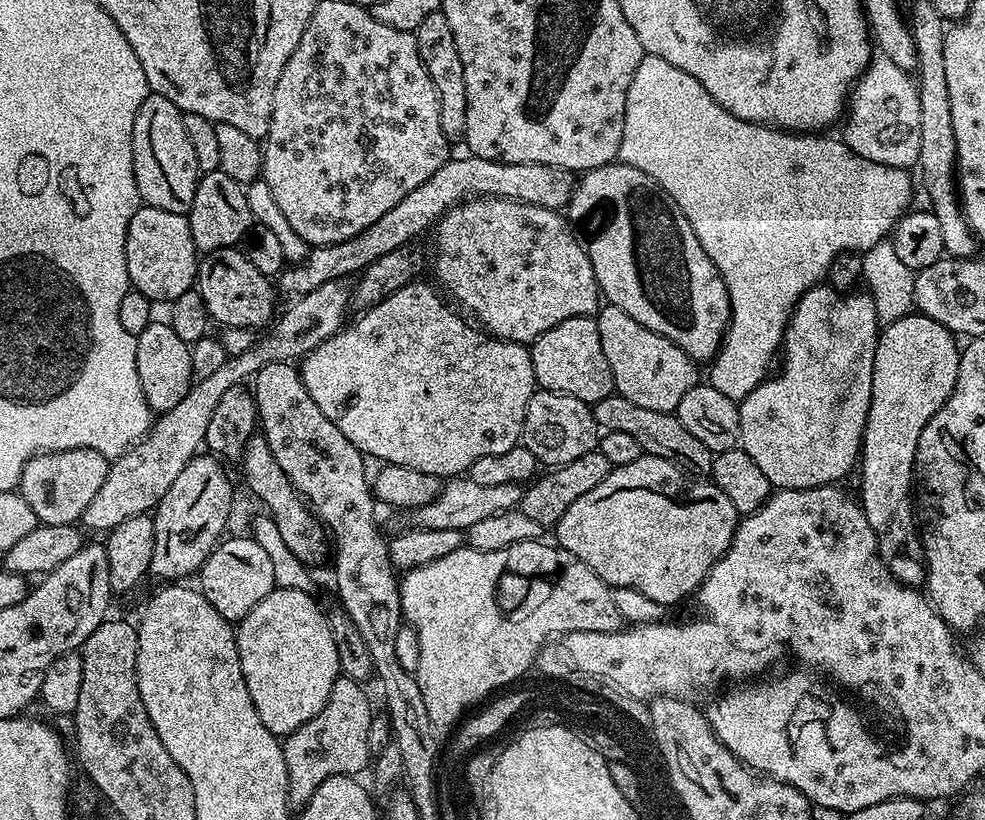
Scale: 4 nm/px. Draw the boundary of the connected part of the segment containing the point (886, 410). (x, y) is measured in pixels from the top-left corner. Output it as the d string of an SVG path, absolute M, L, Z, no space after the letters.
M917 312L887 323L876 338L872 397L858 461L858 499L889 574L914 589L926 580L924 547L914 511L916 447L926 422L947 402L956 385L962 351L956 343L957 337L948 328Z

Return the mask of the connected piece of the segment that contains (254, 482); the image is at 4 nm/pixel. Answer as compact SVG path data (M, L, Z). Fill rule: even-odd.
M254 434L247 440L240 466L244 468L244 478L249 490L264 502L267 513L273 517L275 525L281 531L282 539L294 556L310 568L322 563L327 554L329 557L330 540L327 531L286 478L262 434Z

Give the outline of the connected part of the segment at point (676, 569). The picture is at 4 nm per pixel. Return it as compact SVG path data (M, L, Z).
M647 454L634 458L634 462L626 462L626 466L613 468L610 474L606 474L606 478L602 482L598 482L598 486L594 486L594 490L582 494L582 498L578 498L578 502L573 502L570 505L570 510L566 510L566 514L562 514L562 518L554 526L555 543L559 547L565 548L570 554L574 554L574 558L586 562L586 566L590 566L590 570L594 570L594 574L598 574L598 578L605 580L609 588L613 590L633 588L634 591L641 592L646 599L653 600L656 604L676 604L679 600L686 599L691 592L693 595L703 584L712 567L730 546L732 535L736 533L738 523L738 513L734 510L734 502L730 502L730 498L726 498L726 494L722 494L722 490L718 490L716 484L711 482L687 484L684 479L686 479L685 473L677 468L672 461Z

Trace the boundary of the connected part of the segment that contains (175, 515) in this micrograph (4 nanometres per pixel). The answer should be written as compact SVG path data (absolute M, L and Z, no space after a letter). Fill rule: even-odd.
M197 454L157 502L152 516L154 558L150 558L150 573L160 582L180 582L191 572L192 575L199 573L208 555L225 535L224 527L232 512L232 484L223 466L211 454Z

